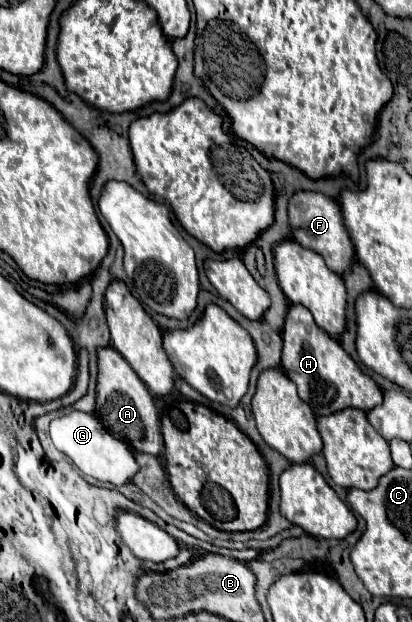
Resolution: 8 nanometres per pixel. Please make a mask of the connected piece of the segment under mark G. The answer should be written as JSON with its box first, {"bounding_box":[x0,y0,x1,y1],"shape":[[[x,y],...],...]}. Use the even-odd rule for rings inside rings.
{"bounding_box":[50,411,138,485],"shape":[[[72,411],[64,417],[58,417],[50,423],[50,439],[54,443],[54,447],[62,453],[66,453],[74,465],[102,481],[102,483],[112,483],[112,485],[126,485],[132,481],[132,477],[138,473],[138,463],[134,459],[134,451],[132,447],[128,447],[128,443],[112,437],[104,425],[98,421],[96,415],[92,413],[82,413],[82,411]]]}

